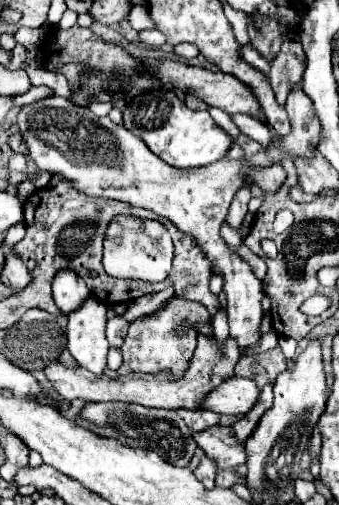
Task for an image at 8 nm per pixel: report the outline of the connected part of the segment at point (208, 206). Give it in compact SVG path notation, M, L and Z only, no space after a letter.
M300 87L290 89L286 99L286 113L292 123L292 133L282 137L280 145L268 145L252 159L220 159L220 163L212 163L208 167L198 167L192 171L168 167L144 145L142 139L136 139L136 135L128 133L128 129L124 129L122 125L112 123L108 117L96 117L88 107L74 105L68 99L64 101L60 97L58 103L52 105L44 105L42 101L38 101L20 107L18 129L26 143L28 157L40 171L62 175L72 183L72 187L76 187L76 191L88 197L116 199L134 207L150 209L156 215L166 217L178 231L190 235L210 261L212 273L224 279L222 291L228 299L226 313L230 321L230 335L242 349L254 345L260 339L260 301L264 297L264 291L262 283L250 271L250 265L224 243L224 239L220 237L220 227L226 221L226 213L236 189L248 179L248 175L242 173L244 165L268 167L280 161L284 155L288 155L290 159L310 157L312 147L318 145L320 123L314 113L312 101Z

